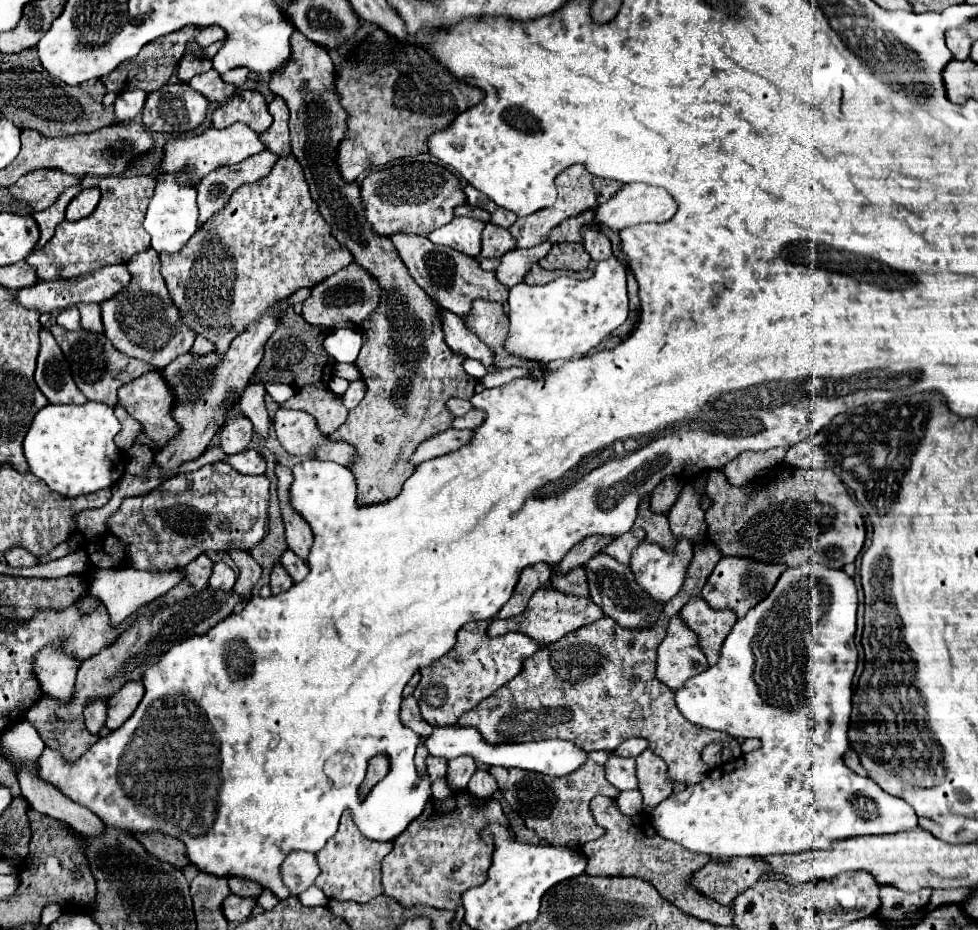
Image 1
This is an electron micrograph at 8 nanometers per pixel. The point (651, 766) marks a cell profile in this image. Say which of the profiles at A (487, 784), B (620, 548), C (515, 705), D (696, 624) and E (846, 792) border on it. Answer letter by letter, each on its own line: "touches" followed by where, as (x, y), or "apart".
A: apart
B: apart
C: touches (664, 763)
D: apart
E: touches (661, 803)

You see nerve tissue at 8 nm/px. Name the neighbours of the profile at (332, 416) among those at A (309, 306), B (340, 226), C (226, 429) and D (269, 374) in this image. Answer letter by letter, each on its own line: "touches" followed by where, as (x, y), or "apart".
A: apart
B: touches (341, 423)
C: apart
D: touches (314, 385)

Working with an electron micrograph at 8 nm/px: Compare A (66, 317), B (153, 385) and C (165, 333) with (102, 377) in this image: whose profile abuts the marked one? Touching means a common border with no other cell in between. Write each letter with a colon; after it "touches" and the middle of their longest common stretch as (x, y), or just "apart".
A: touches (67, 330)
B: touches (123, 385)
C: touches (126, 354)

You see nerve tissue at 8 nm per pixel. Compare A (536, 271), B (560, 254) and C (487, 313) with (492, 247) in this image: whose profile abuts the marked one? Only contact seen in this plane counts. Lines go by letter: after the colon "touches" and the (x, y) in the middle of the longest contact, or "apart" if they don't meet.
A: apart
B: apart
C: apart

